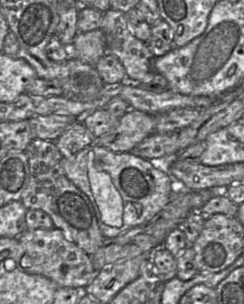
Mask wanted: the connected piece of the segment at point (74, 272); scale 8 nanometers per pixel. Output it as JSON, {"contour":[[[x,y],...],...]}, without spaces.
{"contour":[[[58,228],[26,230],[18,240],[28,254],[33,264],[23,270],[45,276],[59,287],[79,288],[86,287],[97,272],[92,264],[91,257],[79,248],[73,241]]]}

